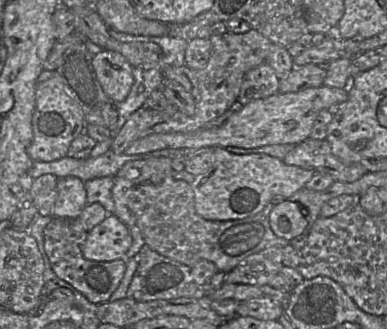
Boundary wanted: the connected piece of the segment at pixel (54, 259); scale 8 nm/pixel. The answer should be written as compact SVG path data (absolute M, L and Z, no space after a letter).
M53 217L44 229L45 251L57 276L71 284L91 303L99 305L109 301L118 289L126 271L126 260L98 262L83 255L83 246L88 237L80 218Z

